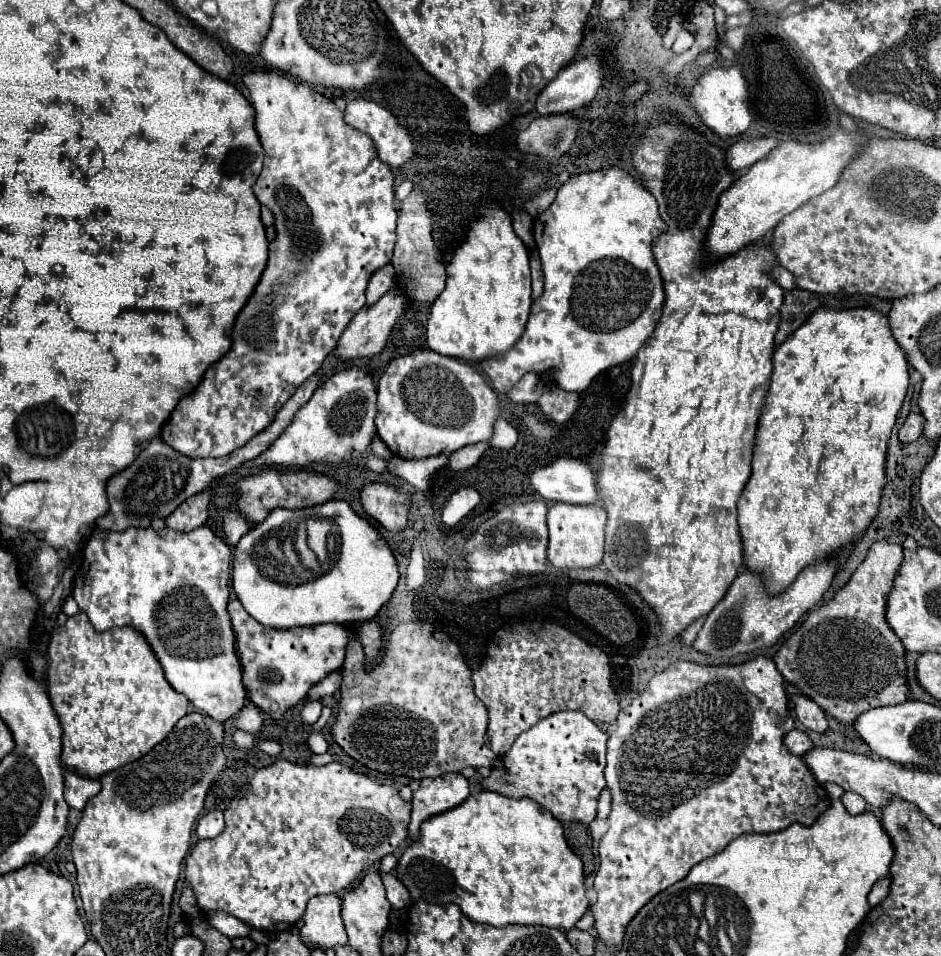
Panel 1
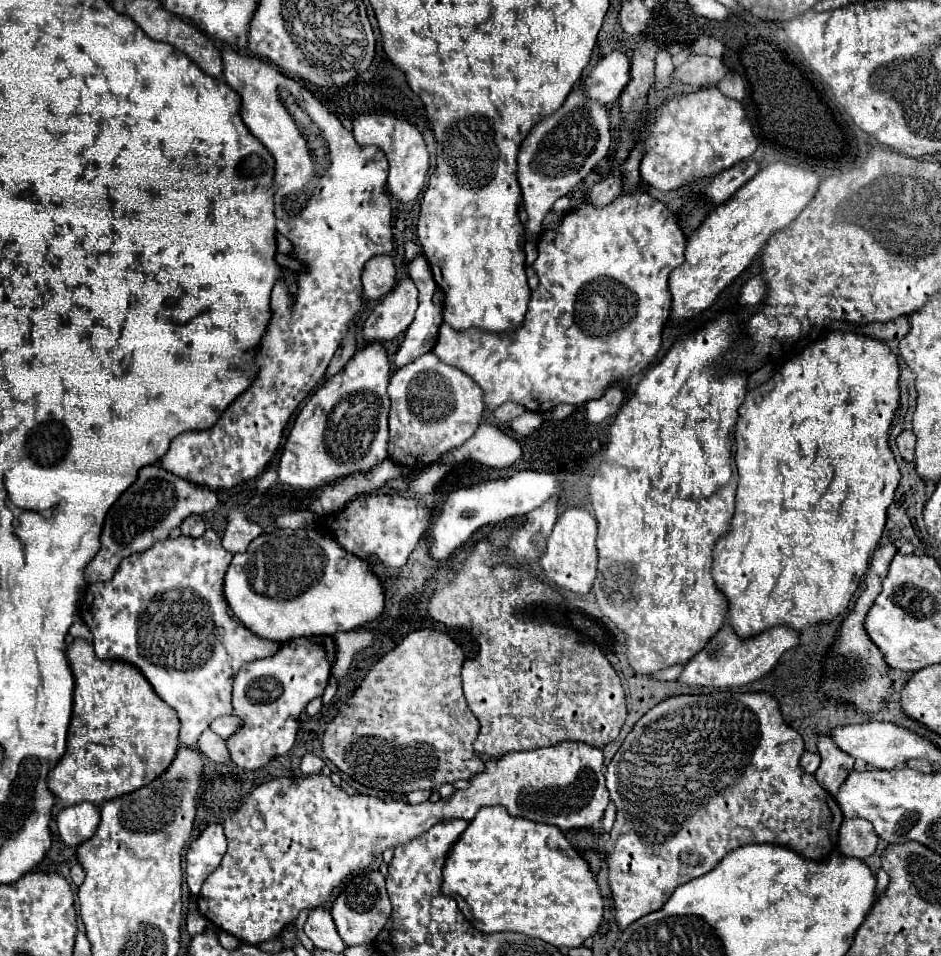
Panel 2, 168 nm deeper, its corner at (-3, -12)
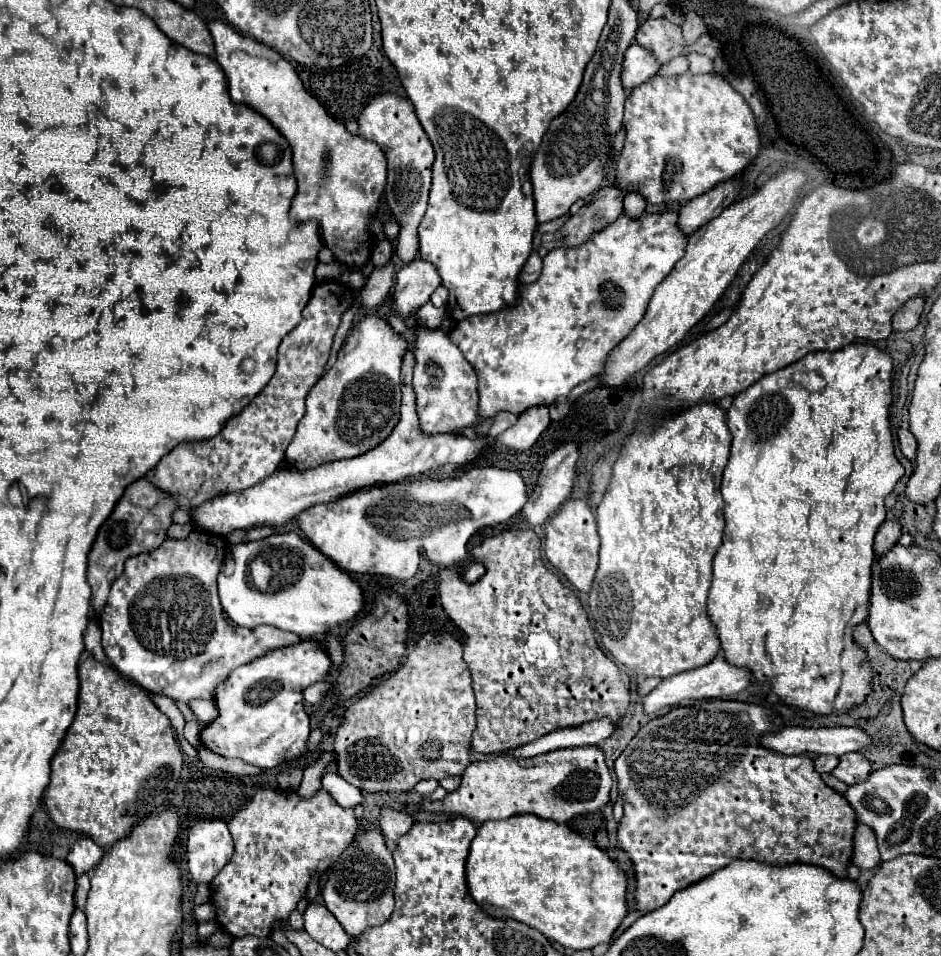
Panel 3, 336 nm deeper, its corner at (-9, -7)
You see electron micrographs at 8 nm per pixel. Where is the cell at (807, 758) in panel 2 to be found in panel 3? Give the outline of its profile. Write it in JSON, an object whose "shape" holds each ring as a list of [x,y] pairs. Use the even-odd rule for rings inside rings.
{"shape":[[[817,756],[817,758],[815,758],[815,770],[817,770],[819,774],[831,772],[837,764],[839,764],[839,758],[837,758],[837,756]]]}

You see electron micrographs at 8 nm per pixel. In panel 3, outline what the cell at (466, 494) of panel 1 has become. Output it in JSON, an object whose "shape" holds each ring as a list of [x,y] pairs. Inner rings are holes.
{"shape":[[[471,468],[457,478],[443,478],[443,480],[423,478],[415,482],[397,482],[397,484],[363,488],[335,502],[315,504],[307,508],[295,518],[295,522],[299,530],[303,530],[307,540],[345,572],[409,580],[417,572],[419,556],[427,556],[433,564],[441,568],[453,564],[463,566],[463,578],[467,582],[475,582],[481,574],[485,574],[485,566],[469,562],[469,554],[465,548],[467,540],[479,528],[507,522],[523,508],[525,502],[527,502],[527,486],[517,472],[499,470],[499,468]]]}

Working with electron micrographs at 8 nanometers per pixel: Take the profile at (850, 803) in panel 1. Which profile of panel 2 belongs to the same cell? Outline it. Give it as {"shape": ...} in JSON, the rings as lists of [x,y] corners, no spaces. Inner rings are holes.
{"shape":[[[843,819],[837,847],[843,855],[867,859],[877,847],[877,833],[867,819]]]}

